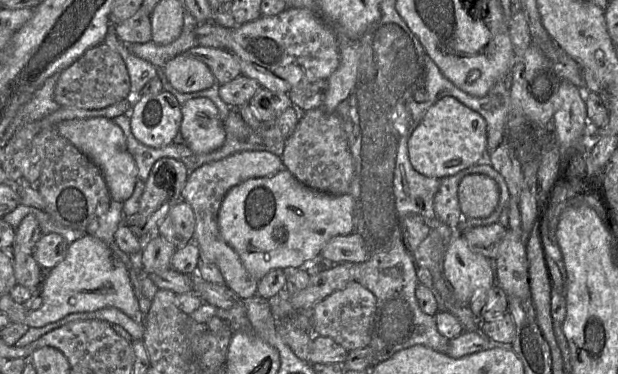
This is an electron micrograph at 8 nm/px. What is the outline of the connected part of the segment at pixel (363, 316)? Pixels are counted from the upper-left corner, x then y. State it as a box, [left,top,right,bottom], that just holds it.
[312,282,376,351]

